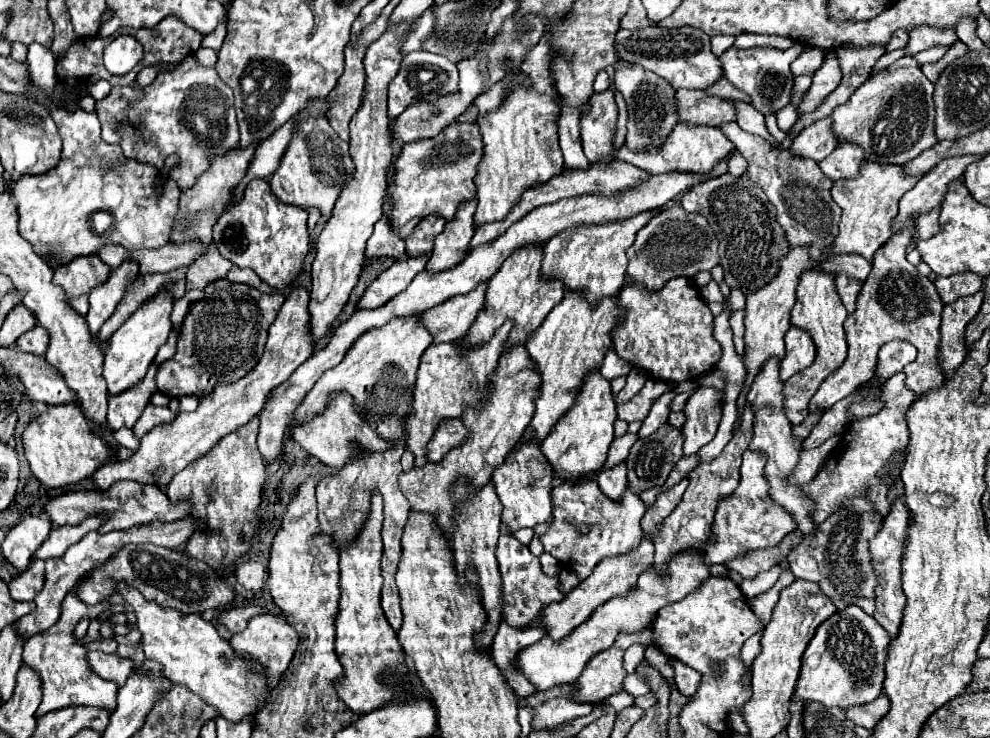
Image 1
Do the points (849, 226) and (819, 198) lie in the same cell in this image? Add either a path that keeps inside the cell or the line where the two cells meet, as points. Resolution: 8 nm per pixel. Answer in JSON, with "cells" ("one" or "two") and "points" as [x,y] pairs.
{"cells":"two","points":[[833,182],[831,196],[836,205],[841,209],[842,216],[834,246],[825,256],[859,253],[862,257],[872,262]]}

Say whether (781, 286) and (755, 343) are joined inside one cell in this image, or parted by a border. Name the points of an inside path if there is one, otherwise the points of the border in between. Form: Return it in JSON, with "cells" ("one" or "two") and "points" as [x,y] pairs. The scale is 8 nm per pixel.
{"cells":"one","points":[[777,288],[763,328]]}

